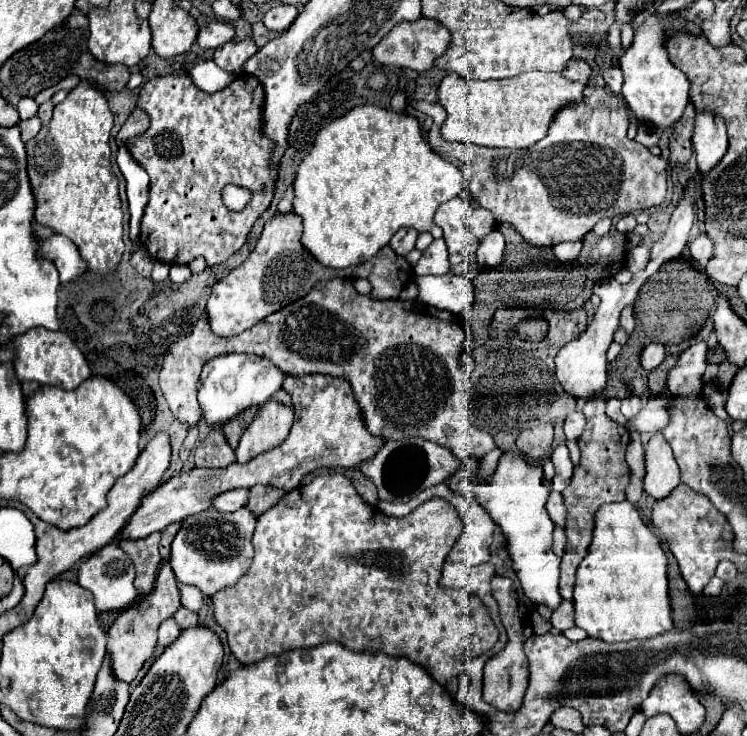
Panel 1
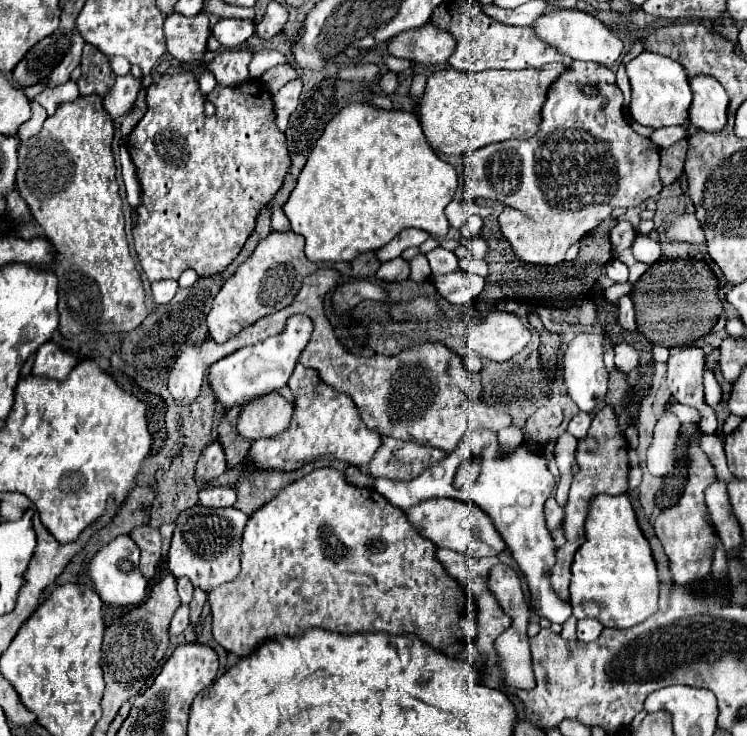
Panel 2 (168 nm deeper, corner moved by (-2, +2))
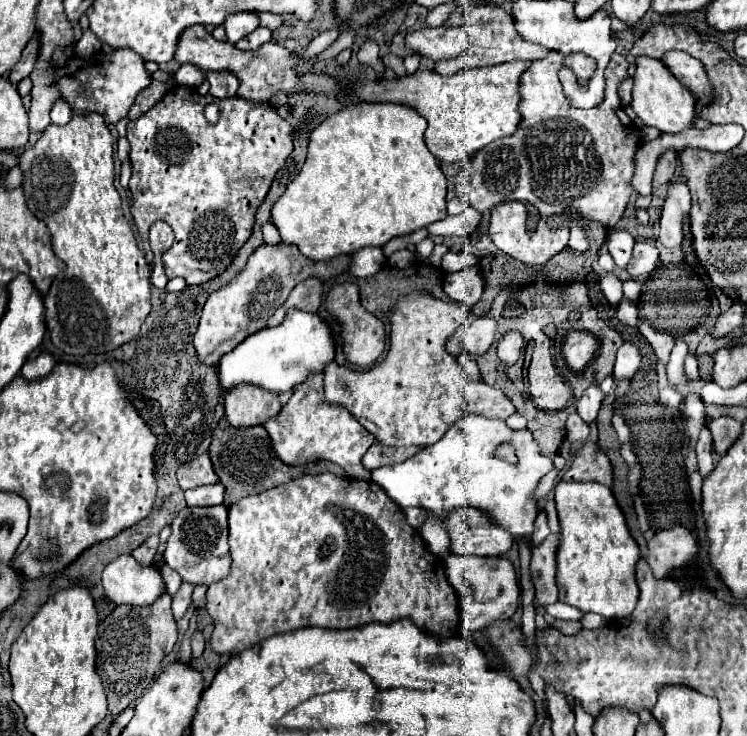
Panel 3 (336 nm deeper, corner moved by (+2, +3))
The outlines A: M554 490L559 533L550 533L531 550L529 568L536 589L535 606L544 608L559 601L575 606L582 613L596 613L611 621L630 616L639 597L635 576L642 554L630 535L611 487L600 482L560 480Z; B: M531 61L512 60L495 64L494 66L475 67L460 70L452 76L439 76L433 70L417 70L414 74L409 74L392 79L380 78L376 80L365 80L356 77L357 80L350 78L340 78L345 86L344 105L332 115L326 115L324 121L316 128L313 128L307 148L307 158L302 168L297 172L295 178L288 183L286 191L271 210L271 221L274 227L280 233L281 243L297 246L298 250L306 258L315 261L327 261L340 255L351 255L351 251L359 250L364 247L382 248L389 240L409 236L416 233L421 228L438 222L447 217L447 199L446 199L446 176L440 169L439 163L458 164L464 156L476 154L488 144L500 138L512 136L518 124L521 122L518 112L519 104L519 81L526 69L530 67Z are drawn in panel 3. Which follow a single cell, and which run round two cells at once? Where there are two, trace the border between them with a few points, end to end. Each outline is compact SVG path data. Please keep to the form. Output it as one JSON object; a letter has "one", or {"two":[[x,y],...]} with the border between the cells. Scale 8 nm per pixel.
{"A":{"two":[[559,533],[555,549],[556,571],[554,577],[558,600]]},"B":{"two":[[344,104],[365,101],[409,105],[426,121],[424,143],[439,162]]}}

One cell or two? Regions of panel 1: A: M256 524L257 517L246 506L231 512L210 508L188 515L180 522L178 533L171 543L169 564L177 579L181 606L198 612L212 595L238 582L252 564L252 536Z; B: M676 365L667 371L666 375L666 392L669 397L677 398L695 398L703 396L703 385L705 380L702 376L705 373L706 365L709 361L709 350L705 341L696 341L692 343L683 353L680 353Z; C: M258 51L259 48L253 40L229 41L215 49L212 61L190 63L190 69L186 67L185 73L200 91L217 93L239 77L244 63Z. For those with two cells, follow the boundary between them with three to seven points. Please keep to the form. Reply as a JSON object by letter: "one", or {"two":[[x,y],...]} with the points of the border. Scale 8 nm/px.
{"A":{"two":[[177,582],[193,585],[206,599]]},"B":"one","C":{"two":[[212,60],[221,68],[239,73]]}}

